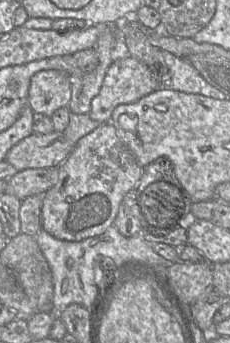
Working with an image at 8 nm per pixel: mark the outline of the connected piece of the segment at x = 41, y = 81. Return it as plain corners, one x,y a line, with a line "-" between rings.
41,70
30,80
28,104
34,113
51,117
53,113
68,107
71,100
70,76
59,70

